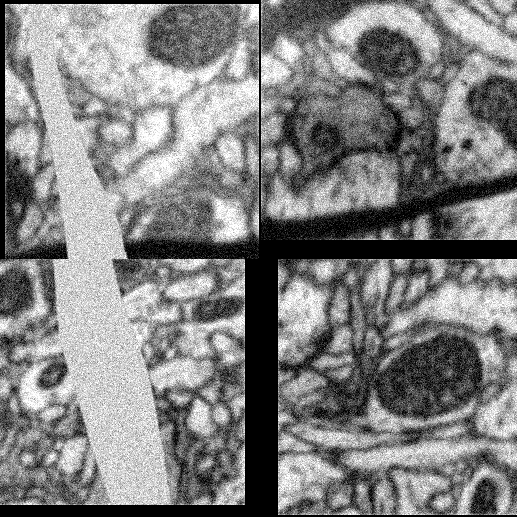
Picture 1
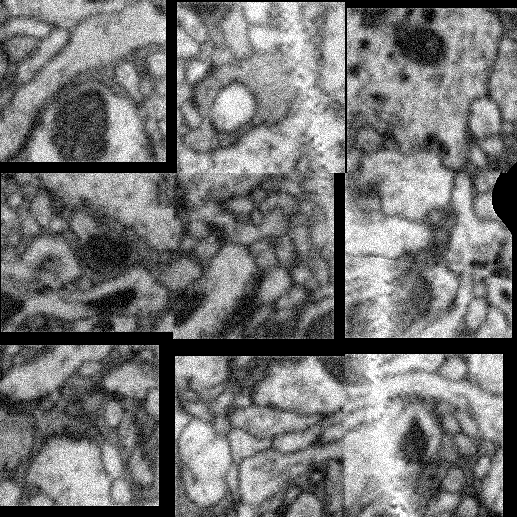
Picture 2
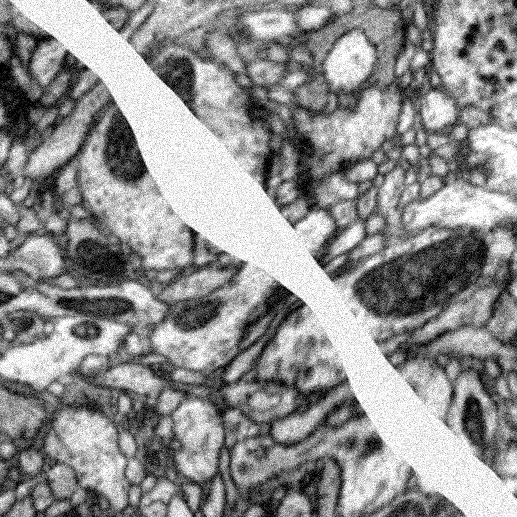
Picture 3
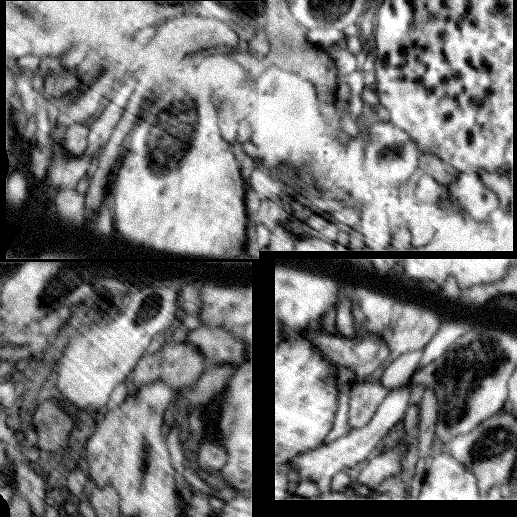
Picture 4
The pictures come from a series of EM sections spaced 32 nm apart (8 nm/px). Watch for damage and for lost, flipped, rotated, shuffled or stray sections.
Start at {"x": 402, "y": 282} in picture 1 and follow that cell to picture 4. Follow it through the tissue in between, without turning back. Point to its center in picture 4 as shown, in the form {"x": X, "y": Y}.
{"x": 402, "y": 241}

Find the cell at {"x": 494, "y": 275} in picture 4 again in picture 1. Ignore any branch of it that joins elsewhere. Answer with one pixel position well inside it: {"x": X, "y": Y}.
{"x": 486, "y": 307}

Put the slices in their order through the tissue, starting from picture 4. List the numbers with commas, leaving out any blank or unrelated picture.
4, 3, 2, 1

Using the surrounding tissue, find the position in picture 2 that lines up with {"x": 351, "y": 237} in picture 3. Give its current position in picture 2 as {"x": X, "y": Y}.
{"x": 277, "y": 281}

